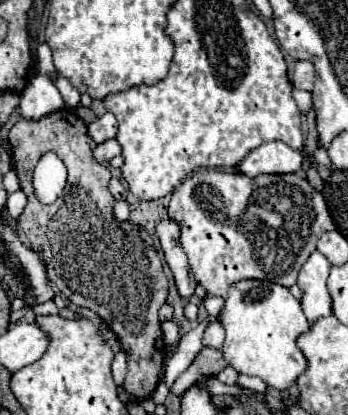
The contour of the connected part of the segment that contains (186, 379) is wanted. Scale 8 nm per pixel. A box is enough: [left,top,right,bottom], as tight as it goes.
[170,348,228,396]

